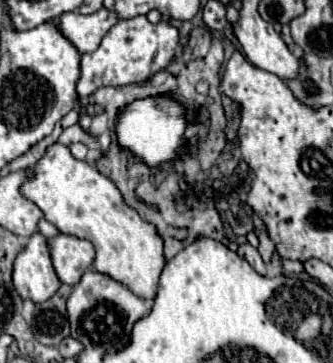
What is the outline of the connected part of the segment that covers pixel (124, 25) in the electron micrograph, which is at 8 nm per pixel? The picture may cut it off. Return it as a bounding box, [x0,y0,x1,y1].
[77,16,179,98]

